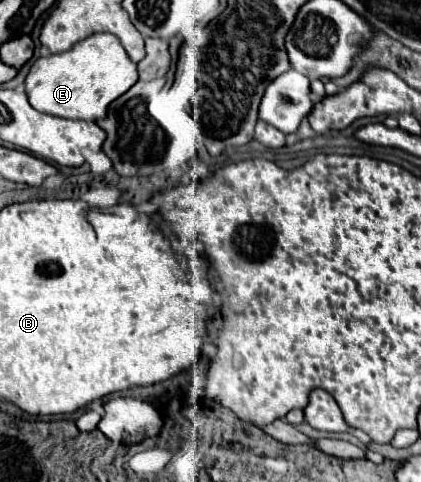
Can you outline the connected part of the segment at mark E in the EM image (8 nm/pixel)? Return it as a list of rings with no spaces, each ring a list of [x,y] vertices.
[[[93,34],[93,38],[85,38],[85,42],[79,42],[73,50],[65,54],[51,54],[37,58],[25,78],[25,88],[29,102],[39,112],[59,118],[97,122],[107,116],[109,104],[115,102],[119,96],[123,96],[135,82],[137,82],[137,64],[129,62],[129,56],[125,54],[123,46],[119,46],[117,38],[113,34]]]

